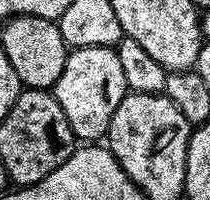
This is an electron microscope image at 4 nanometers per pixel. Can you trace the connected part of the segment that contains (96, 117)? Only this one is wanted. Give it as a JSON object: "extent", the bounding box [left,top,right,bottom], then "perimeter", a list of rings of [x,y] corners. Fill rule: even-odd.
{"extent":[51,46,129,144],"perimeter":[[[77,46],[69,53],[66,68],[62,68],[62,76],[58,76],[51,91],[58,104],[62,104],[62,112],[66,112],[76,139],[92,144],[107,135],[110,120],[114,120],[114,112],[118,112],[118,104],[122,104],[129,88],[113,47]]]}

